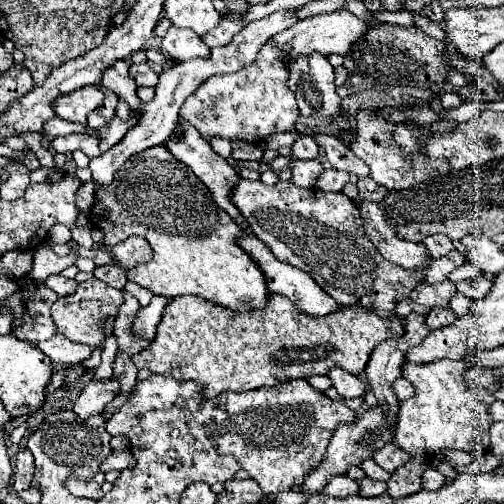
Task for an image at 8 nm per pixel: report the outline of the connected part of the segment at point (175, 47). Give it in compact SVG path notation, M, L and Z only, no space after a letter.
M175 26L167 30L167 34L161 40L161 46L163 52L177 62L185 62L191 58L209 58L211 54L211 48L201 38L197 38L197 34Z

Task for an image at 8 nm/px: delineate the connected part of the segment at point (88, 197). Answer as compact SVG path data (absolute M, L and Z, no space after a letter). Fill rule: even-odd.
M93 182L81 184L81 188L77 190L77 208L83 214L89 214L91 206L93 206L93 200L95 200L95 184Z

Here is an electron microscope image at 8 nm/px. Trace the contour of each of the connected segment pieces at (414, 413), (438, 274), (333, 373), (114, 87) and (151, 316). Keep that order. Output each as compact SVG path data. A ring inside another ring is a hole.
M437 360L427 364L405 362L401 376L415 388L415 396L405 400L399 410L399 422L395 432L395 446L413 456L425 456L427 460L439 458L443 450L473 452L485 446L489 440L485 424L489 424L489 402L479 396L489 396L485 390L467 390L463 376L473 364L463 360Z
M453 250L453 252L447 254L445 258L433 260L433 262L429 264L429 268L427 268L427 274L425 274L423 282L425 282L425 284L439 284L439 282L447 280L447 276L449 276L455 268L459 268L463 262L465 262L465 258L463 258L457 250Z
M341 368L329 370L329 378L331 378L331 382L333 382L333 388L335 388L343 398L359 398L359 396L363 396L365 390L367 390L367 384L365 384L361 378L353 376L353 374L349 374L349 372L341 370Z
M123 60L115 62L113 66L109 66L109 70L105 70L101 84L107 90L115 92L119 100L125 100L133 110L139 112L139 110L143 110L143 104L137 96L137 82L129 76L127 68L129 68L127 62L123 62Z
M153 296L153 300L149 302L149 306L141 308L137 312L135 322L131 326L131 334L133 334L135 340L151 342L155 338L155 330L157 330L157 324L161 320L165 304L167 304L165 296Z

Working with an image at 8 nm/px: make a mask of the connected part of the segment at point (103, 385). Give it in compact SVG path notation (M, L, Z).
M105 380L105 382L89 382L79 398L75 400L73 412L77 414L77 418L89 418L95 414L101 414L103 408L115 398L119 386L113 380Z

